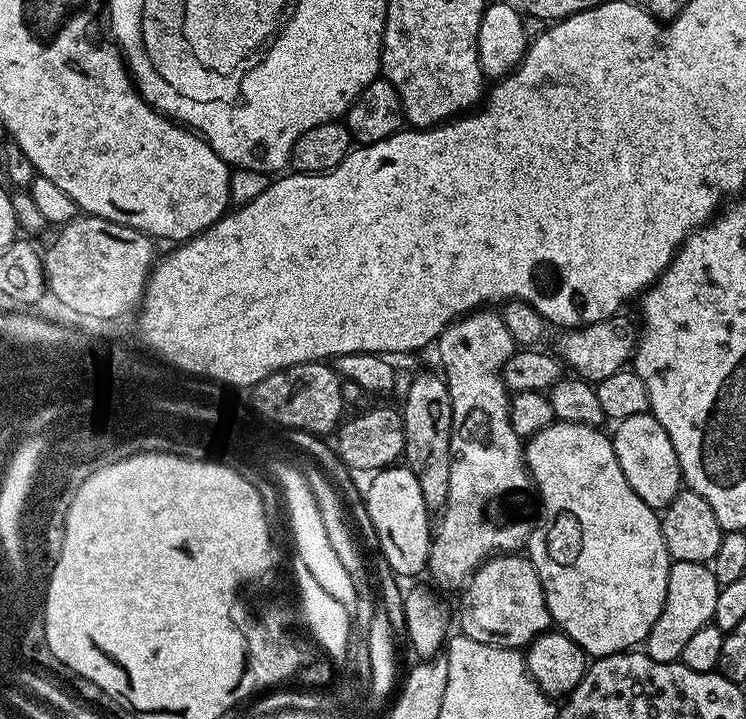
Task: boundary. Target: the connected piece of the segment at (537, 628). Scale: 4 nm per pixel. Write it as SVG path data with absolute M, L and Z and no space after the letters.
M516 554L492 556L472 573L460 600L459 631L463 635L490 646L524 650L553 627L538 570L531 560L520 558Z

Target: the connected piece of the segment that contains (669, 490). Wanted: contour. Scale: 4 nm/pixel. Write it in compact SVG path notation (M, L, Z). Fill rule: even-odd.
M649 411L619 421L615 428L616 432L611 433L614 454L618 454L618 466L622 466L622 474L626 474L630 490L634 490L634 494L638 494L646 506L657 510L667 508L682 491L678 454L674 454L670 434L662 430L662 422L658 422L658 418L654 418Z

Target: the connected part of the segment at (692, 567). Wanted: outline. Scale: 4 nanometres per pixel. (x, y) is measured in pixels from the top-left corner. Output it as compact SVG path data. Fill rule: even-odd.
M681 560L673 562L670 566L670 578L666 582L666 602L662 606L662 614L658 622L654 622L642 645L646 655L654 658L654 662L677 663L687 640L697 630L702 630L702 626L713 623L720 590L721 586L708 564Z

